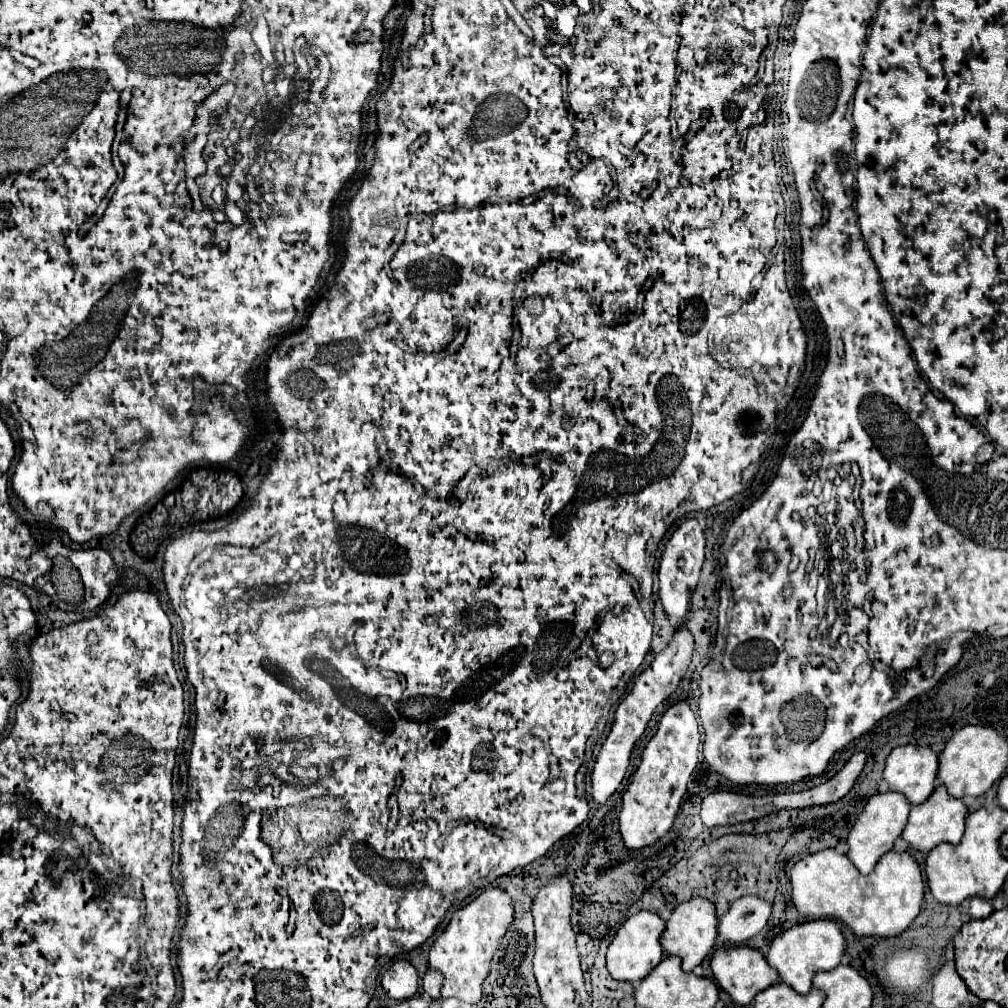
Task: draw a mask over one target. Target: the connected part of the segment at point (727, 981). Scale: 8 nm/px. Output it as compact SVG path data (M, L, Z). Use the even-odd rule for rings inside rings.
M733 947L733 949L717 949L711 957L711 971L715 981L719 983L719 987L731 997L731 1001L735 1005L749 1005L753 1001L753 997L767 989L769 985L777 983L779 975L775 969L769 967L769 963L765 961L765 957L751 949L751 947Z

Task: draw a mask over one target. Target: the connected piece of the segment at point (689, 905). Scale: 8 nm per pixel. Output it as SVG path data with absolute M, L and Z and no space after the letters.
M703 897L689 899L681 905L677 905L667 919L665 931L661 935L661 947L667 955L681 957L683 971L693 971L693 967L701 965L705 955L711 951L717 937L717 917L715 917L715 905Z

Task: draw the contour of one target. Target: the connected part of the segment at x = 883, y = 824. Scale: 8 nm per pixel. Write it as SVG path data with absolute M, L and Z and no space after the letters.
M887 791L887 793L875 793L867 805L863 807L863 811L857 815L849 835L847 835L847 857L851 859L851 863L863 873L867 875L875 863L879 861L881 855L885 855L887 851L891 851L895 839L901 835L905 823L907 823L907 815L909 815L909 803L905 799L905 795L895 793L895 791Z

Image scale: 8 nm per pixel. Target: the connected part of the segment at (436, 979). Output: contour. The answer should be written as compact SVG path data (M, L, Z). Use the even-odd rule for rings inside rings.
M427 971L423 977L423 989L431 999L439 997L439 989L441 989L441 973L437 971Z

